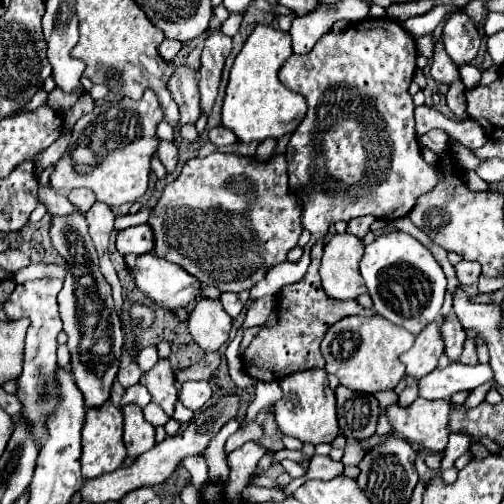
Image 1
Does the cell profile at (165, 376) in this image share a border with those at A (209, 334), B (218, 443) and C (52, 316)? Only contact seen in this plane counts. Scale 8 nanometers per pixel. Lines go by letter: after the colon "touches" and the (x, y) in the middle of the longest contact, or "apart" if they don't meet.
A: apart
B: apart
C: apart

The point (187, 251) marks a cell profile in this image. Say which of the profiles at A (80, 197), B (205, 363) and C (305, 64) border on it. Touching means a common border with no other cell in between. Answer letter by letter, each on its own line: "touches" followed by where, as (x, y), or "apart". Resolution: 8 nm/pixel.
A: apart
B: apart
C: touches (292, 191)

